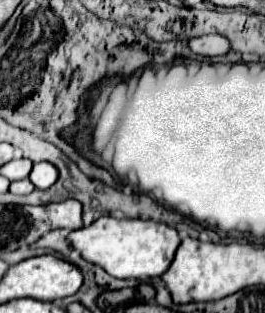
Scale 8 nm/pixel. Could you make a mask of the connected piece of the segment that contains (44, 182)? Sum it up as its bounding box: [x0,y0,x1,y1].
[30,161,58,189]

